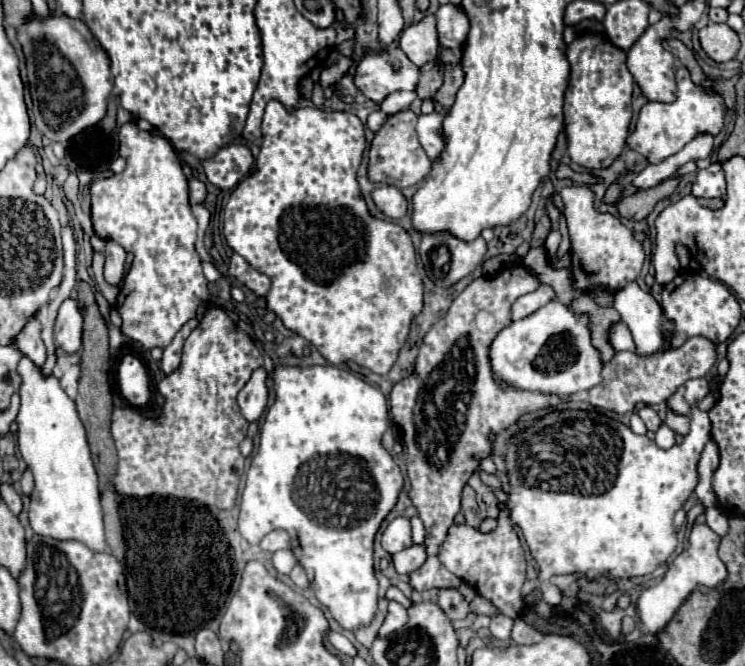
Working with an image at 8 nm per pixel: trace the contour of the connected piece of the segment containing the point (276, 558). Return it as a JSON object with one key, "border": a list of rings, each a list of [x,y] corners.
{"border":[[[278,550],[272,556],[272,564],[278,570],[278,574],[290,574],[292,568],[298,564],[298,560],[294,558],[292,550]]]}

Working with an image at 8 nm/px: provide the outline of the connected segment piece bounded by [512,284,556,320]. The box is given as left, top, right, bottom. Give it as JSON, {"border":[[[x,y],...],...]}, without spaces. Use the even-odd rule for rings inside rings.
{"border":[[[540,284],[538,290],[526,294],[526,296],[520,296],[514,306],[512,306],[512,320],[520,320],[520,318],[526,318],[530,316],[534,310],[546,306],[546,302],[550,300],[556,300],[556,292],[546,286],[546,284]]]}

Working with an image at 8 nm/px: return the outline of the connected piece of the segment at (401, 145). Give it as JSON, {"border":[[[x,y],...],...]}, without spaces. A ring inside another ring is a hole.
{"border":[[[404,110],[388,116],[384,126],[376,132],[368,150],[368,180],[374,184],[392,184],[398,188],[416,186],[430,174],[430,158],[422,150],[416,138],[418,116],[412,110]]]}

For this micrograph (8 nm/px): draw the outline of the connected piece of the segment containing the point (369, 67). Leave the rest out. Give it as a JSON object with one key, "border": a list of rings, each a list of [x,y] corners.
{"border":[[[394,44],[382,52],[364,52],[356,66],[354,84],[374,104],[398,90],[414,90],[418,82],[418,68]]]}

